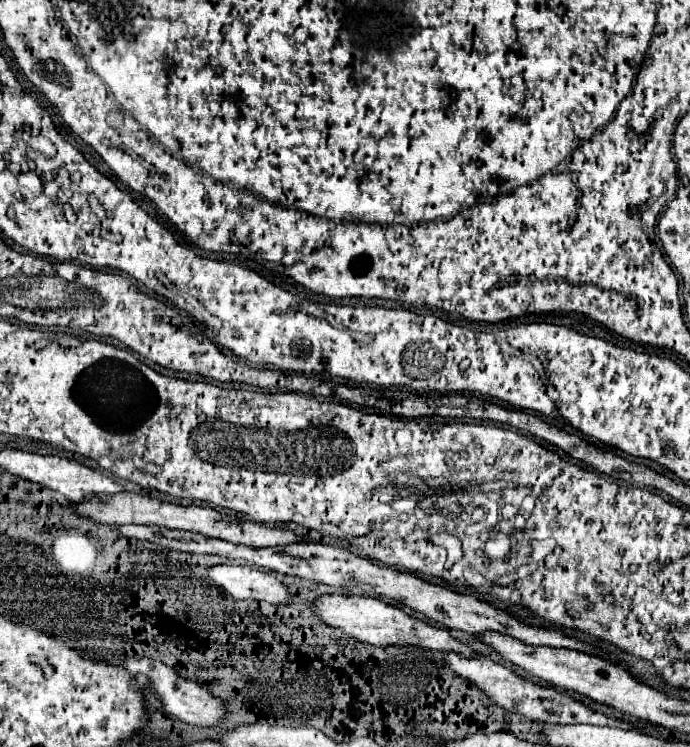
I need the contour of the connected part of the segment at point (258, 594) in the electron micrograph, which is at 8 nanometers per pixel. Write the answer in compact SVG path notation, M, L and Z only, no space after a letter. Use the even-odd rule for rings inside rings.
M219 564L207 568L209 578L229 592L235 600L267 600L271 604L285 604L289 600L289 588L265 570L241 566L241 564Z

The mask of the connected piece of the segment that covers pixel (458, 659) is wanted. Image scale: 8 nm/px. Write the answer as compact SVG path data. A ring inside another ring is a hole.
M447 652L447 654L443 654L443 658L445 658L445 664L455 674L469 680L471 684L477 684L477 688L481 688L489 696L489 700L493 700L497 706L501 706L509 712L523 714L523 716L537 720L537 722L551 722L551 724L595 724L595 726L617 726L623 730L631 728L629 724L625 724L621 720L613 720L613 718L607 718L599 712L589 710L587 706L583 706L575 698L571 698L551 686L539 686L535 682L529 682L523 676L515 674L511 668L501 666L489 658L467 658L457 652Z

